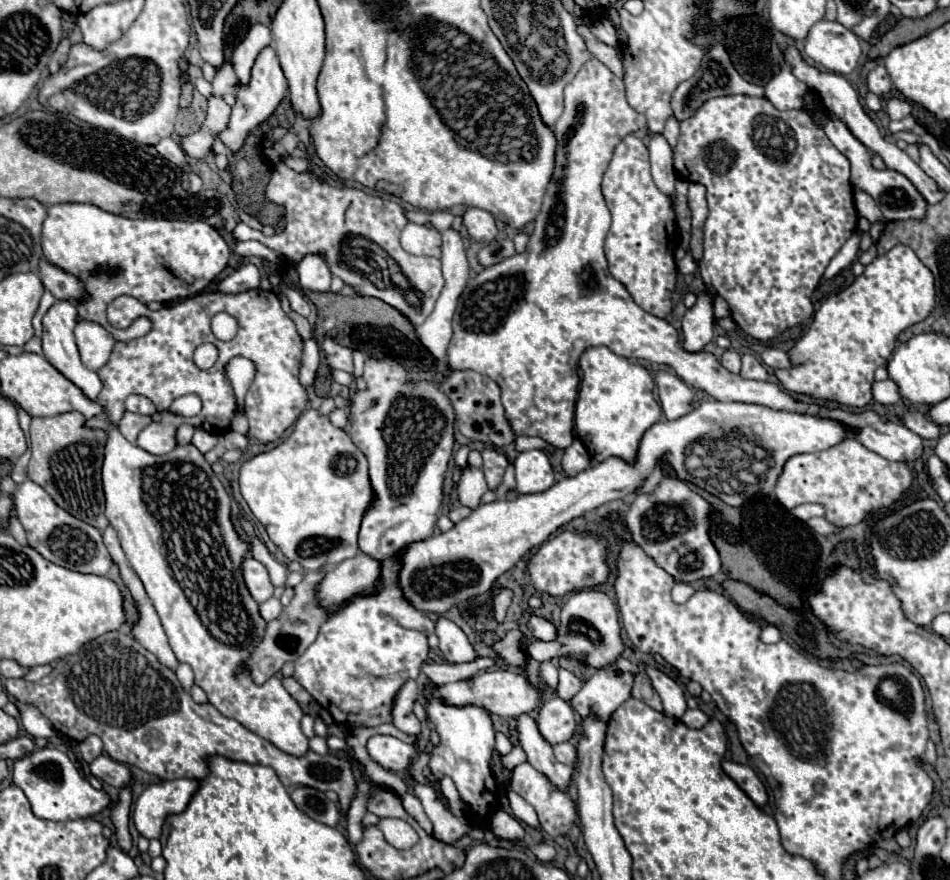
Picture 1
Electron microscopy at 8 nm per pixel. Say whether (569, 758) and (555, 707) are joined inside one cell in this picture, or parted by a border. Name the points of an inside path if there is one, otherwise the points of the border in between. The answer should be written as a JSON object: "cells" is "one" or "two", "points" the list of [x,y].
{"cells":"two","points":[[552,747],[555,744],[570,741]]}

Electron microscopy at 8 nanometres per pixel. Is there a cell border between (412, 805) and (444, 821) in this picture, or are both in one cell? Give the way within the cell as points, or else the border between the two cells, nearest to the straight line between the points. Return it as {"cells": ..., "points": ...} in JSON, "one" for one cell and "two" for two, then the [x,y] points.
{"cells":"two","points":[[413,793],[421,801],[427,818],[429,818],[429,820],[432,822],[434,835]]}

